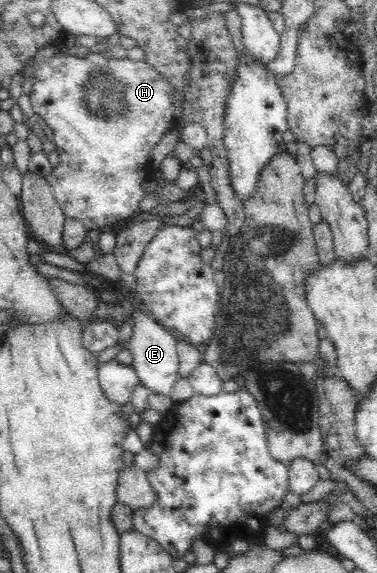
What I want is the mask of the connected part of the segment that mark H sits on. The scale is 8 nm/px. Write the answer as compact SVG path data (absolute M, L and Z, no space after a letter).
M103 46L86 51L83 58L61 51L46 59L34 71L33 89L28 95L31 99L31 106L33 106L33 112L43 119L47 123L47 127L51 129L56 149L60 154L59 165L52 167L51 173L45 178L52 187L52 195L66 218L77 219L88 230L109 230L115 223L121 223L121 221L133 217L139 211L139 202L147 195L146 191L144 191L144 181L151 176L151 172L154 172L149 160L151 151L159 143L161 137L175 127L175 107L172 104L174 94L172 91L170 83L146 60L134 61L127 57L120 59L109 58L103 54Z

